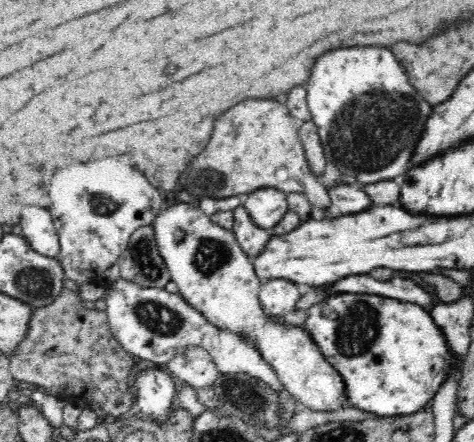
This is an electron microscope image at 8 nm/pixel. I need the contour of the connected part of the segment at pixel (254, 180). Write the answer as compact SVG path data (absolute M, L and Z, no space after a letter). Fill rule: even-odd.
M244 100L214 122L212 138L204 152L184 170L183 196L197 203L202 198L246 196L271 187L284 193L302 193L315 212L332 206L330 195L319 177L310 171L298 128L288 108L274 100Z

